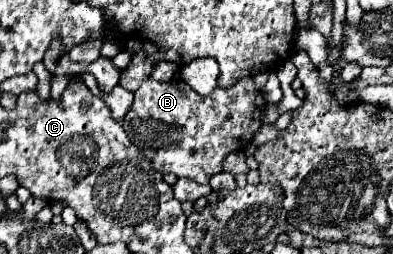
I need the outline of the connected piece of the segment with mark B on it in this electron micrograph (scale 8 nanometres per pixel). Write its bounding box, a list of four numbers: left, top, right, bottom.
[123,78,267,184]

